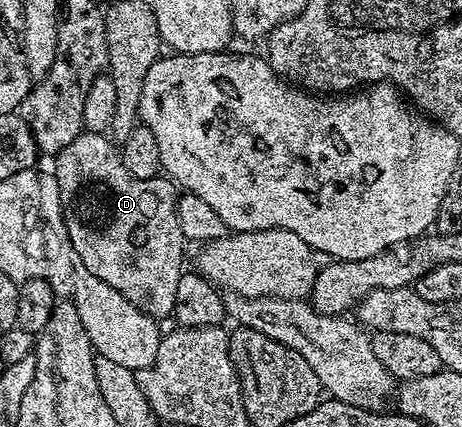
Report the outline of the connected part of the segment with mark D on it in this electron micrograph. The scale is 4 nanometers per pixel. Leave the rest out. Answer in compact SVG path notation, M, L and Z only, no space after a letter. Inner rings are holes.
M84 132L54 159L53 173L59 185L59 203L63 209L65 228L73 249L81 256L81 264L105 280L109 288L117 288L131 302L143 307L156 320L170 319L175 313L177 280L185 273L181 224L177 224L177 186L166 176L135 178L125 168L120 147L103 132Z

